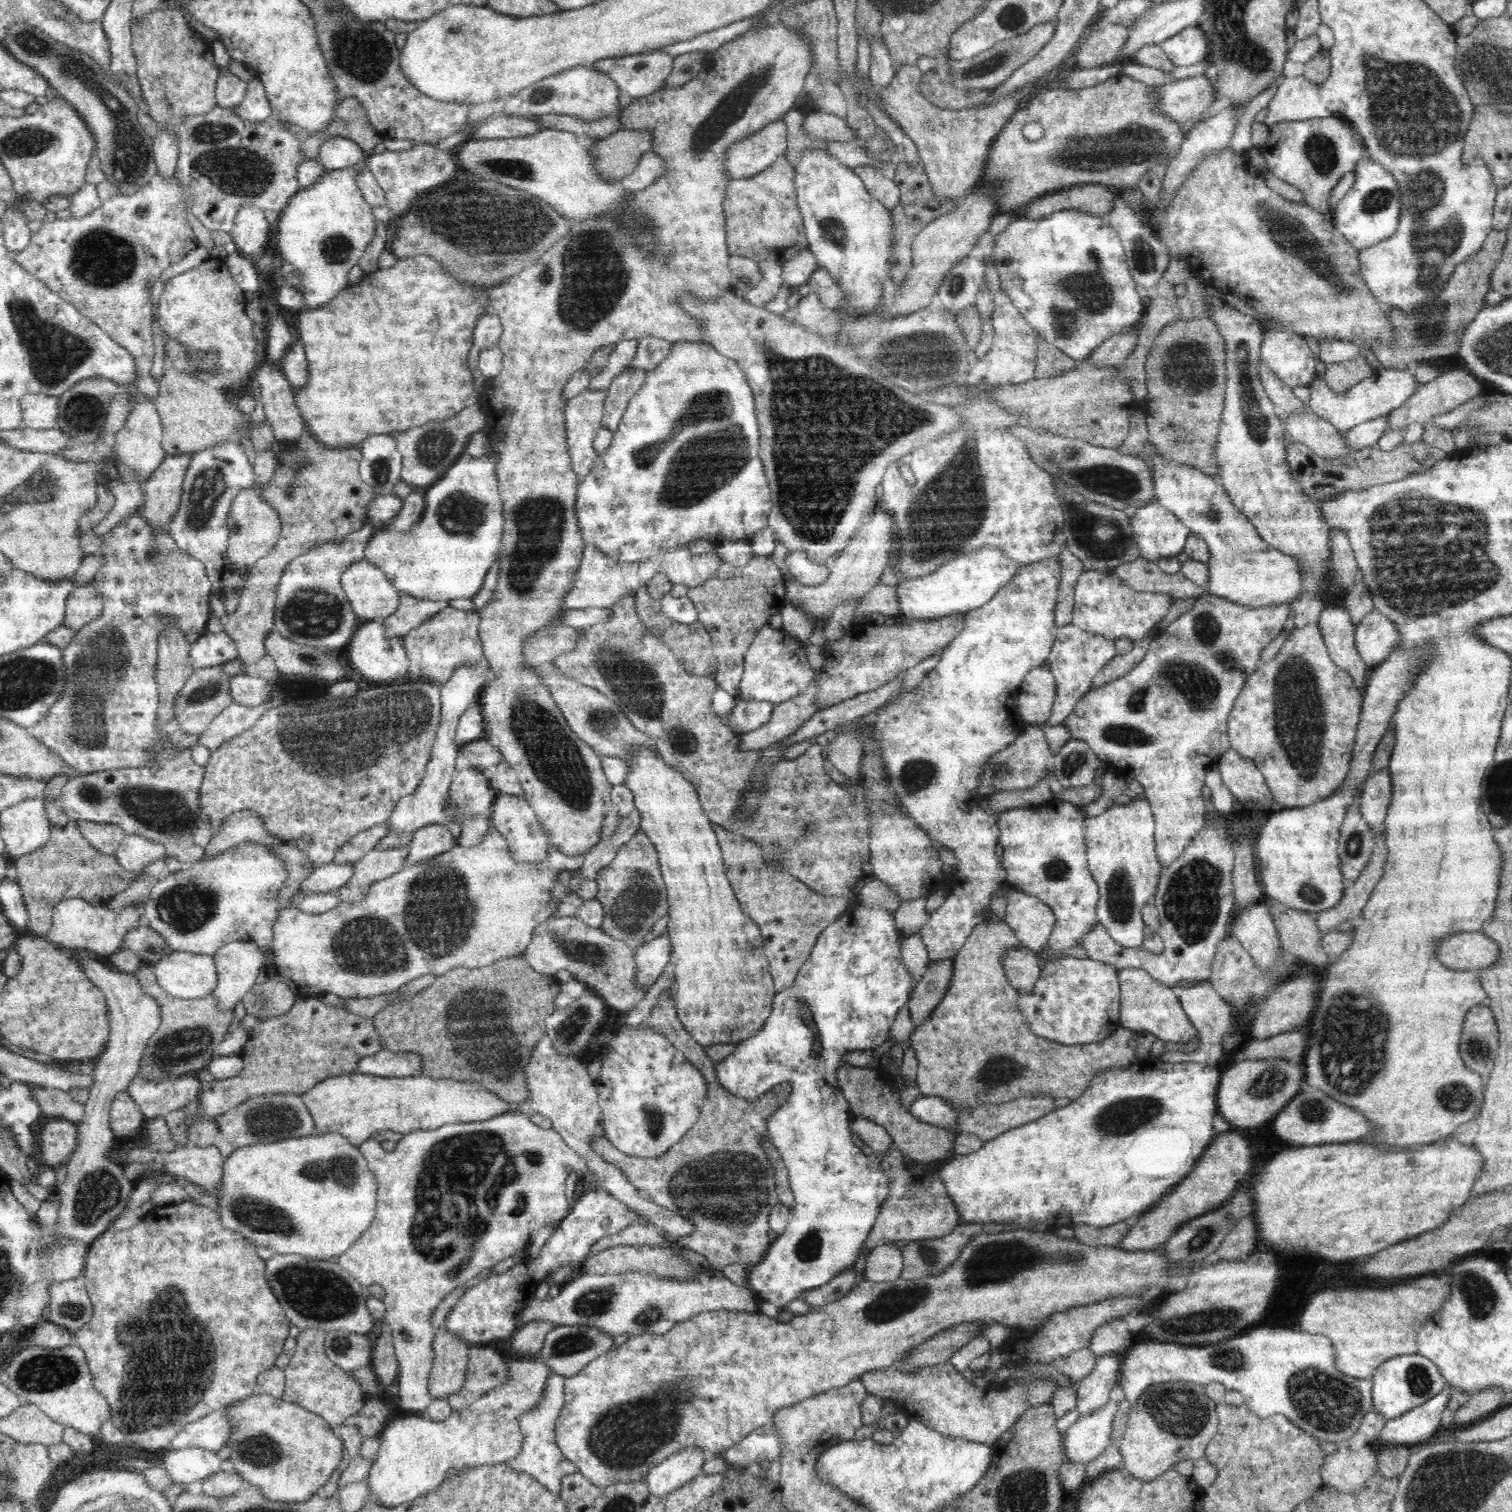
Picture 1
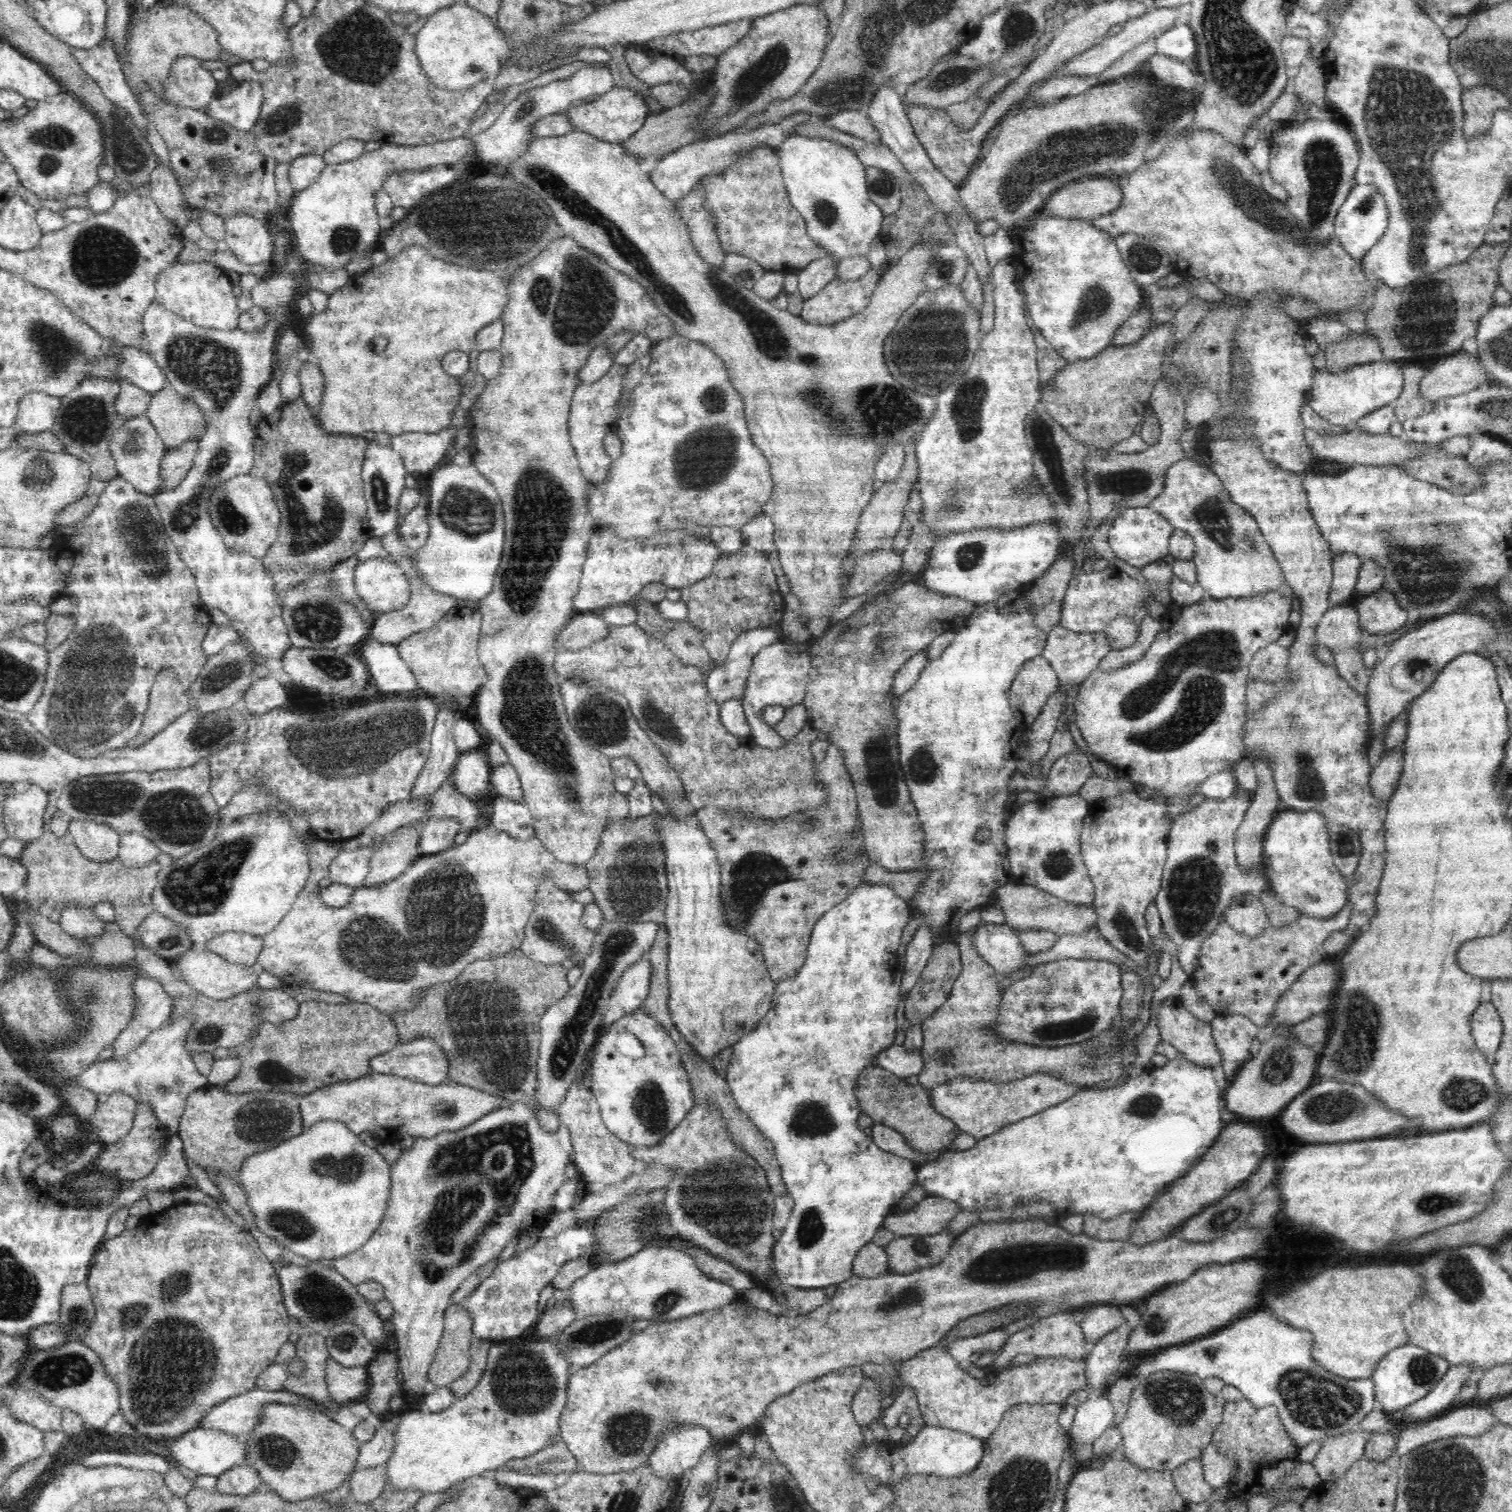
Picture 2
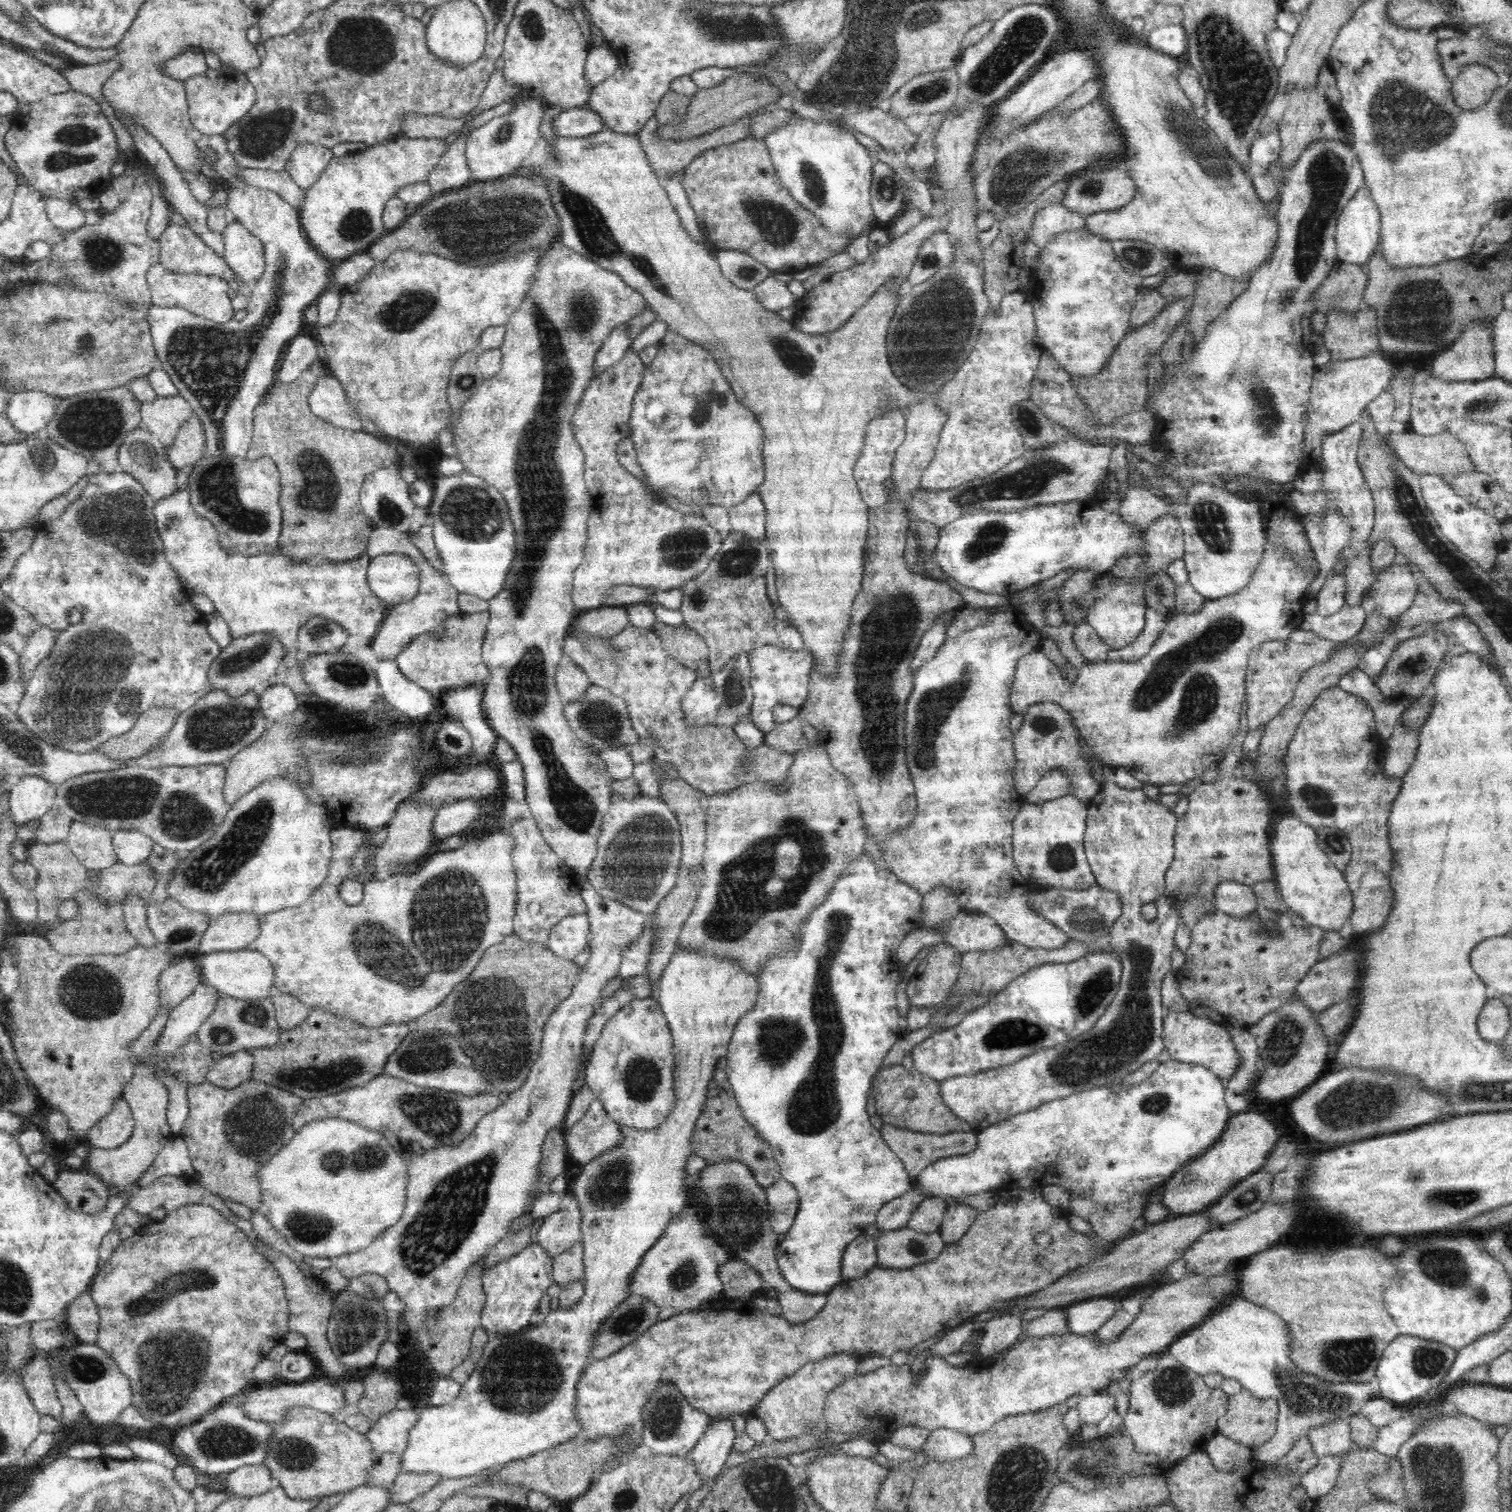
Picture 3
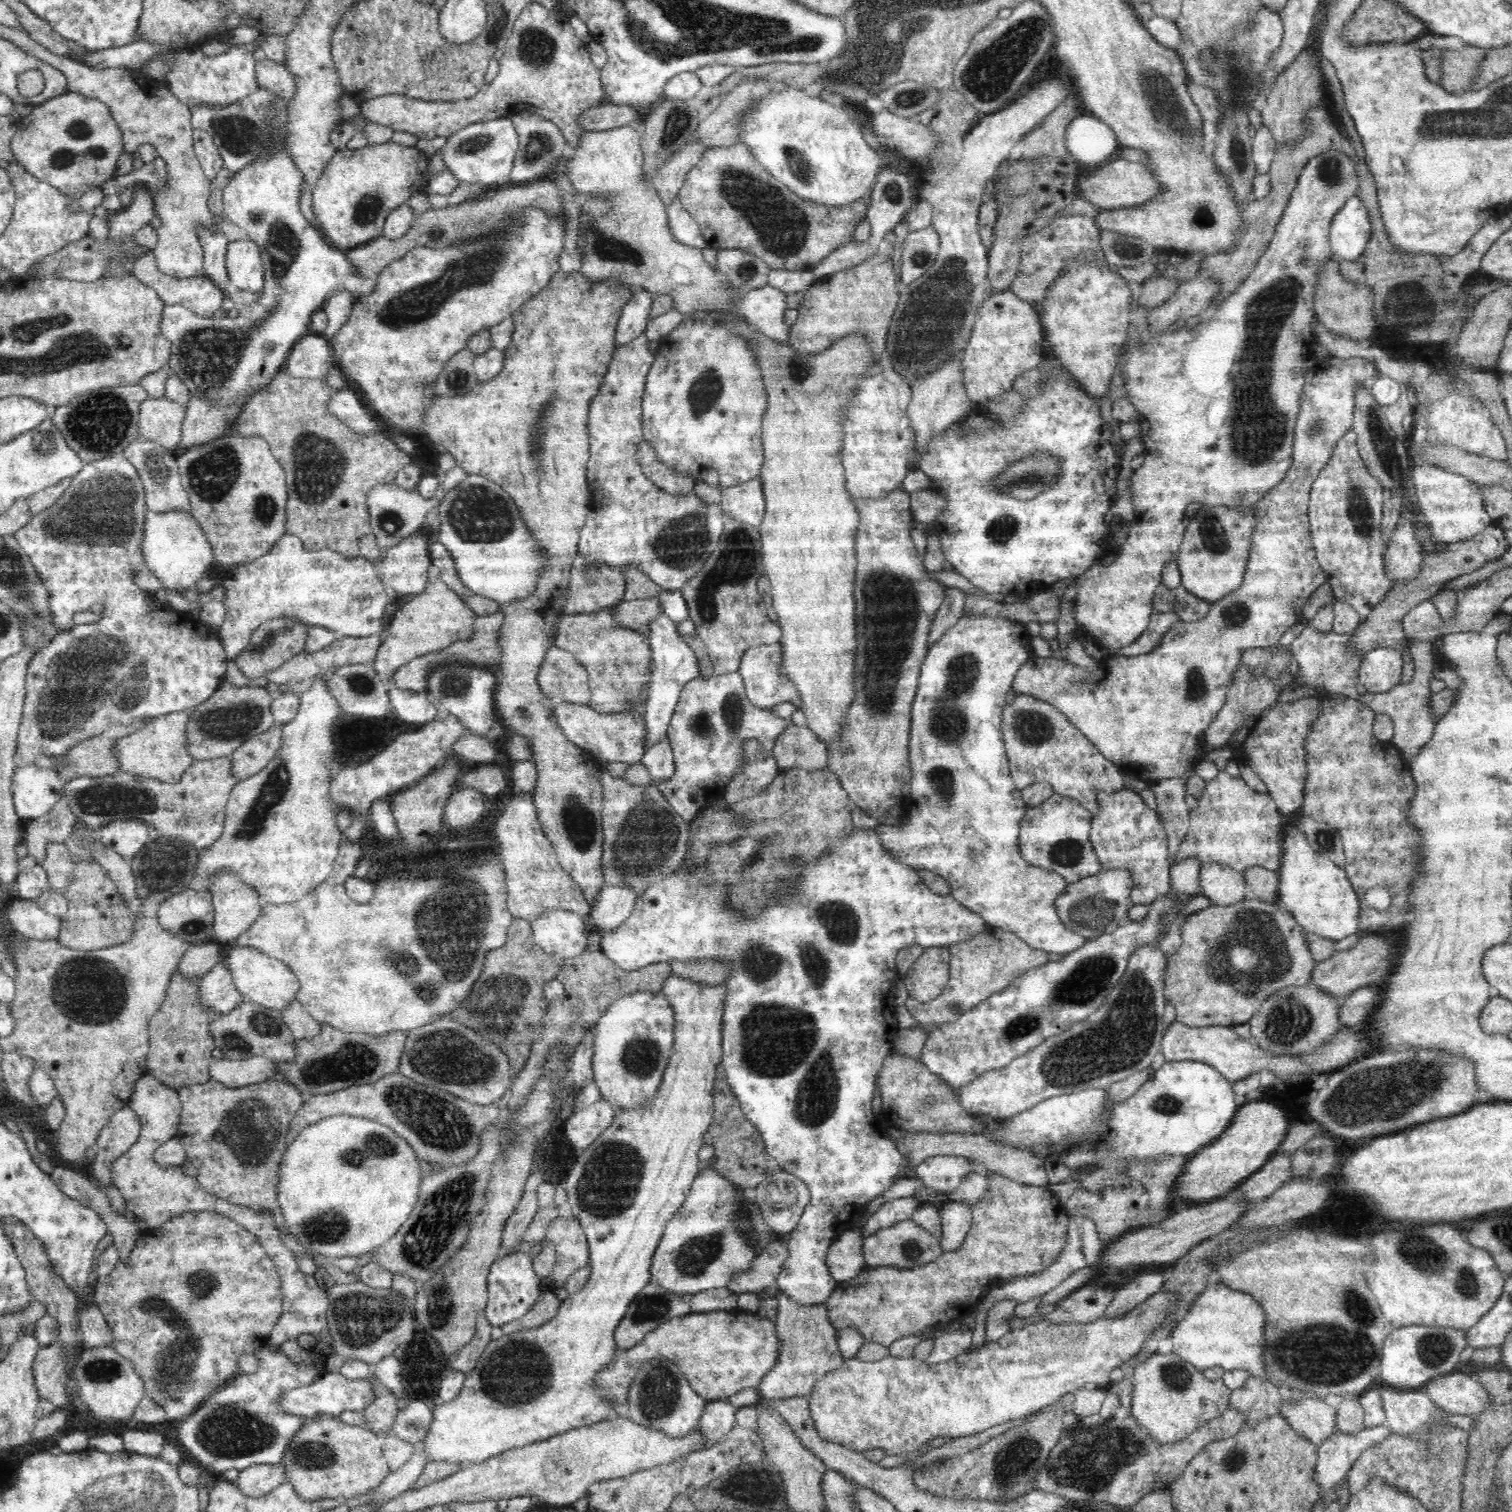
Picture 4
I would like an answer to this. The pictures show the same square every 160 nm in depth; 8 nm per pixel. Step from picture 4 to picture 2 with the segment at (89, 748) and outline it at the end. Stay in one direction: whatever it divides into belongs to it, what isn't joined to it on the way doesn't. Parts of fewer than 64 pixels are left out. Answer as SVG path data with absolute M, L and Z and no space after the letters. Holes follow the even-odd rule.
M168 668L157 674L149 696L148 708L144 714L142 728L130 747L140 746L162 732L173 720L188 712L192 707L189 695L176 678L176 673Z

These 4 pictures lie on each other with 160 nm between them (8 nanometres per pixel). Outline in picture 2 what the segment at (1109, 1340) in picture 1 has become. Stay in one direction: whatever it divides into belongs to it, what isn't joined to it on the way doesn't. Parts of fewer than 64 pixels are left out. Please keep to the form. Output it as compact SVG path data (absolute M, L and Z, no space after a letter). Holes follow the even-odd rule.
M1088 1305L1082 1308L1078 1317L1080 1327L1084 1333L1084 1338L1091 1347L1108 1332L1114 1332L1118 1326L1122 1326L1124 1316L1114 1306Z

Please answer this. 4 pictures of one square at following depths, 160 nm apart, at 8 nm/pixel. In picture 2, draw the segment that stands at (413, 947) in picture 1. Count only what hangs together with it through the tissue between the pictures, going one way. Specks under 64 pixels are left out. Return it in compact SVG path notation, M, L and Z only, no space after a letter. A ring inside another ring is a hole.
M490 824L471 831L463 844L455 844L438 854L420 856L394 880L372 884L372 887L355 887L351 902L336 908L326 906L320 900L322 888L318 882L329 873L332 861L342 851L343 842L304 841L310 858L310 876L282 924L264 936L262 950L256 960L257 967L270 971L283 985L297 984L304 988L336 992L350 998L353 1003L368 1004L389 1016L403 1015L408 1010L412 1012L420 1004L421 992L426 987L454 980L468 964L484 958L498 958L510 950L521 948L524 928L536 908L536 890L540 882L549 880L556 888L570 893L586 890L590 882L586 865L558 860L538 837L514 840L507 832L500 832Z

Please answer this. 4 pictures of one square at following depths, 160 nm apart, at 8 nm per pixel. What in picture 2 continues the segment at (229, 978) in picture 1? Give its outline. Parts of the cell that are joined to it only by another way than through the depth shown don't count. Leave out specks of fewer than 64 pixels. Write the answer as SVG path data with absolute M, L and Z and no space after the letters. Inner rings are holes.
M224 932L214 936L206 949L220 955L224 960L234 964L247 964L257 967L258 956L262 950L263 939L245 932Z

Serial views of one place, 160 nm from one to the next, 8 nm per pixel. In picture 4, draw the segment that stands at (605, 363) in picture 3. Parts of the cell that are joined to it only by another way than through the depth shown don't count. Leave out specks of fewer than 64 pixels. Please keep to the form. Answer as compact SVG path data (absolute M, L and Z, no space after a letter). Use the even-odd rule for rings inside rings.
M635 288L630 302L624 306L615 331L615 346L628 344L644 333L649 322L653 295L642 288Z

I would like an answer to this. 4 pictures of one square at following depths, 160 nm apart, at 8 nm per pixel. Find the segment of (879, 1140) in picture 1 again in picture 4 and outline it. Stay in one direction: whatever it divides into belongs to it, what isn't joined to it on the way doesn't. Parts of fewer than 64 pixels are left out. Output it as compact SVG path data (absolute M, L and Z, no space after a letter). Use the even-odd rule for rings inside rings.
M905 1132L904 1138L895 1141L898 1151L905 1156L905 1166L899 1177L896 1179L895 1184L890 1190L886 1190L884 1194L880 1194L878 1198L874 1198L872 1202L866 1204L864 1208L864 1215L870 1216L877 1211L877 1208L885 1202L894 1200L898 1197L912 1196L915 1194L915 1188L920 1183L917 1178L916 1168L918 1164L924 1162L930 1156L950 1155L950 1156L965 1156L967 1159L975 1160L986 1166L989 1172L996 1172L1009 1178L1010 1180L1017 1180L1024 1184L1036 1185L1047 1187L1048 1176L1044 1169L1046 1159L1036 1157L1030 1151L1021 1149L1014 1149L1011 1147L1004 1147L990 1141L985 1134L977 1135L970 1133L931 1133L931 1132Z

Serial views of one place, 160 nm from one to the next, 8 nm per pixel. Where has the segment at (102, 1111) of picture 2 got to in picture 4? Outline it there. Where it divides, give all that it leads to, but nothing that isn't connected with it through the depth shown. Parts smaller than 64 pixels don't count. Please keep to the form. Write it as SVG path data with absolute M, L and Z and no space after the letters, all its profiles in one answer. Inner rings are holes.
M125 1106L117 1110L101 1128L94 1149L97 1151L96 1158L90 1164L89 1171L92 1178L98 1181L98 1185L111 1184L112 1163L116 1158L126 1154L140 1136L140 1119L132 1110Z

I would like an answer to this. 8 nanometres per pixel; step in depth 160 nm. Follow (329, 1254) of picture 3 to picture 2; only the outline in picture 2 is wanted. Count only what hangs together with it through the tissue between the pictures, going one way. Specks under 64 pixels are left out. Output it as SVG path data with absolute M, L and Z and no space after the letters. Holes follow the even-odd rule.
M322 1120L301 1132L299 1136L294 1136L286 1140L270 1150L264 1152L256 1152L256 1154L248 1155L241 1164L237 1180L247 1196L248 1206L252 1209L252 1214L255 1216L255 1227L260 1231L274 1238L275 1242L284 1249L291 1250L298 1256L304 1256L310 1261L328 1261L329 1259L337 1259L341 1256L346 1256L360 1248L372 1235L373 1232L380 1226L384 1216L384 1208L388 1204L388 1186L391 1185L390 1164L388 1164L382 1155L378 1153L378 1148L372 1149L368 1145L364 1145L359 1140L359 1136L348 1130L348 1127L335 1120Z

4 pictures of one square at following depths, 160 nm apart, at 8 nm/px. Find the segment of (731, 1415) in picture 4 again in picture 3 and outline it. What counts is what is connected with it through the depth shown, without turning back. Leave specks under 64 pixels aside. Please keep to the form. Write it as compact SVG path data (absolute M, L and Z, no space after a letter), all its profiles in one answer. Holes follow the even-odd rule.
M732 1418L712 1421L690 1452L702 1486L716 1481L726 1464L728 1454L732 1452L734 1439L738 1438L732 1421Z

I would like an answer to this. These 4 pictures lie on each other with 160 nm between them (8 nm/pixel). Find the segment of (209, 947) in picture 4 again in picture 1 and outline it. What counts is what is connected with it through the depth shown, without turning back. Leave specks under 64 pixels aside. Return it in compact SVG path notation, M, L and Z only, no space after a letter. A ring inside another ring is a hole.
M71 950L74 958L78 960L88 978L105 994L107 1009L109 1010L109 1027L111 1032L105 1052L96 1058L93 1070L94 1084L89 1088L89 1099L85 1102L84 1120L77 1122L78 1145L76 1151L67 1162L66 1177L59 1186L57 1198L59 1209L57 1213L57 1230L61 1236L71 1238L71 1240L81 1240L84 1244L92 1244L112 1222L123 1213L128 1206L130 1195L135 1189L136 1183L130 1181L124 1175L124 1167L108 1158L108 1154L113 1150L115 1135L110 1127L110 1110L114 1097L118 1092L126 1091L135 1080L139 1072L139 1062L142 1058L146 1044L154 1032L159 1030L162 1020L162 1010L156 1001L148 996L140 986L138 979L130 973L124 971L113 972L104 965L103 958L93 952Z

